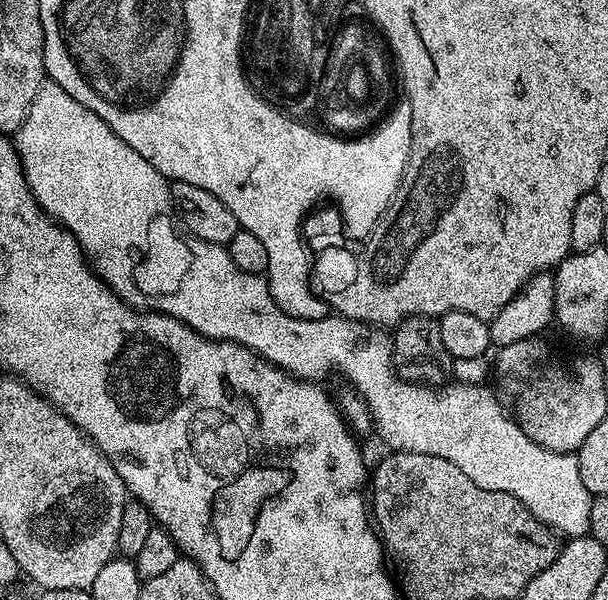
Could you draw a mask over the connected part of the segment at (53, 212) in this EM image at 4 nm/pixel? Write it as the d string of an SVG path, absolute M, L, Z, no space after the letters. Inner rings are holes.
M42 83L28 110L26 121L18 127L16 147L22 158L22 170L26 174L30 193L36 202L51 220L58 221L77 238L90 267L125 304L182 320L209 340L232 340L242 344L294 378L314 380L317 372L335 368L355 384L357 394L365 400L370 410L373 431L378 432L387 449L444 458L452 462L452 466L460 466L460 470L464 470L476 486L484 490L500 490L520 498L520 502L524 502L526 509L541 524L549 524L555 533L563 537L573 538L589 533L588 514L592 514L592 497L584 486L584 478L580 478L577 455L553 452L532 442L517 419L511 418L508 412L506 417L502 409L503 401L498 401L493 390L482 384L450 382L445 386L427 386L403 380L394 369L391 337L369 328L374 327L369 323L347 320L341 314L326 316L323 320L306 320L305 315L290 316L280 310L272 298L265 275L244 274L244 270L232 262L229 251L223 245L189 240L183 235L176 223L174 199L170 196L170 184L166 177L156 170L156 166L152 166L152 162L148 162L148 158L140 158L140 154L125 144L100 117L92 114L88 106L80 106L76 98L60 90L58 84Z

